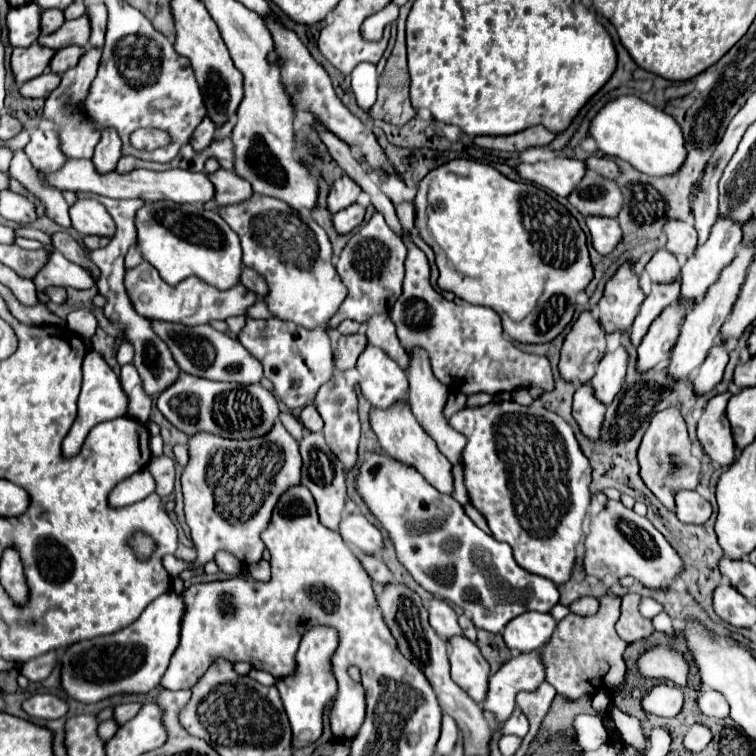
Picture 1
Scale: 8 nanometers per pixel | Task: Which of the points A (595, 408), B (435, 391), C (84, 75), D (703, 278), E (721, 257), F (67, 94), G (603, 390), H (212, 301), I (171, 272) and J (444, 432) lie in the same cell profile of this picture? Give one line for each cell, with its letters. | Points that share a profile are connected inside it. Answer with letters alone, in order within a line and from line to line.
A
B J
C F
D E
G
H
I

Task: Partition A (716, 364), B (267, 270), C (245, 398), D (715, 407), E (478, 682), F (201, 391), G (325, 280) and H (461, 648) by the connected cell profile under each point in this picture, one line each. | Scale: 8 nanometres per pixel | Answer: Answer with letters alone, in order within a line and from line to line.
A
B G
C F
D
E H

